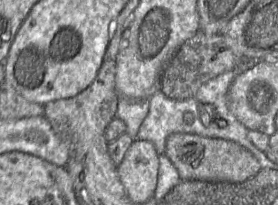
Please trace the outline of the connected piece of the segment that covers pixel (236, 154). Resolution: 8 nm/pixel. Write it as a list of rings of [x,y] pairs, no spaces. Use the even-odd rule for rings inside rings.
[[[172,133],[166,139],[165,154],[177,169],[181,180],[242,183],[262,168],[256,157],[236,142],[191,133]]]

